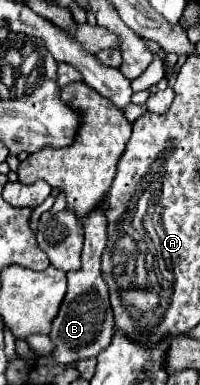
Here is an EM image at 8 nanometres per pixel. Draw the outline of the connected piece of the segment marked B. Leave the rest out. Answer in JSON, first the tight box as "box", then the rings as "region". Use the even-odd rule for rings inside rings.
{"box":[50,206,114,364],"region":[[[104,206],[102,210],[94,210],[90,218],[86,218],[84,226],[86,238],[84,238],[84,250],[82,250],[82,268],[76,272],[68,272],[68,292],[62,300],[62,306],[52,320],[50,340],[56,344],[52,352],[52,360],[58,364],[72,364],[84,358],[98,356],[114,336],[114,314],[110,308],[108,298],[108,286],[102,278],[100,270],[100,258],[106,246],[106,216]]]}

